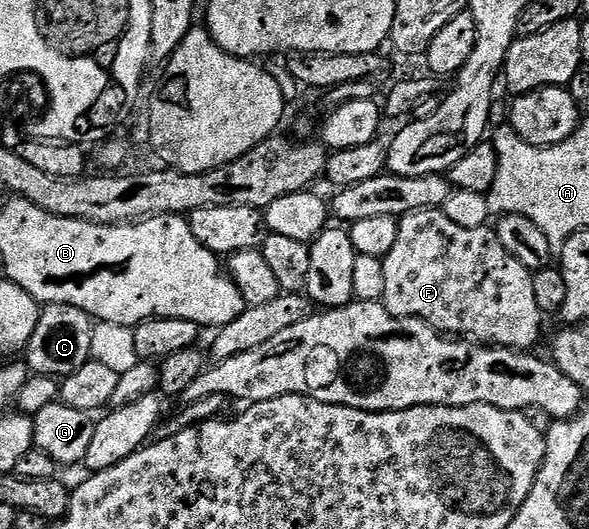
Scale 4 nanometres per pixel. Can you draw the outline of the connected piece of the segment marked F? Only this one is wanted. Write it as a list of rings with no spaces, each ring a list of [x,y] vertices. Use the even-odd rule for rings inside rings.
[[[425,208],[399,219],[396,242],[381,261],[384,270],[381,303],[385,304],[391,316],[416,318],[439,334],[469,338],[482,346],[530,350],[542,336],[544,317],[536,306],[532,291],[534,273],[524,266],[524,262],[516,262],[516,258],[504,250],[493,227],[456,226],[456,222],[443,214],[441,208]]]

